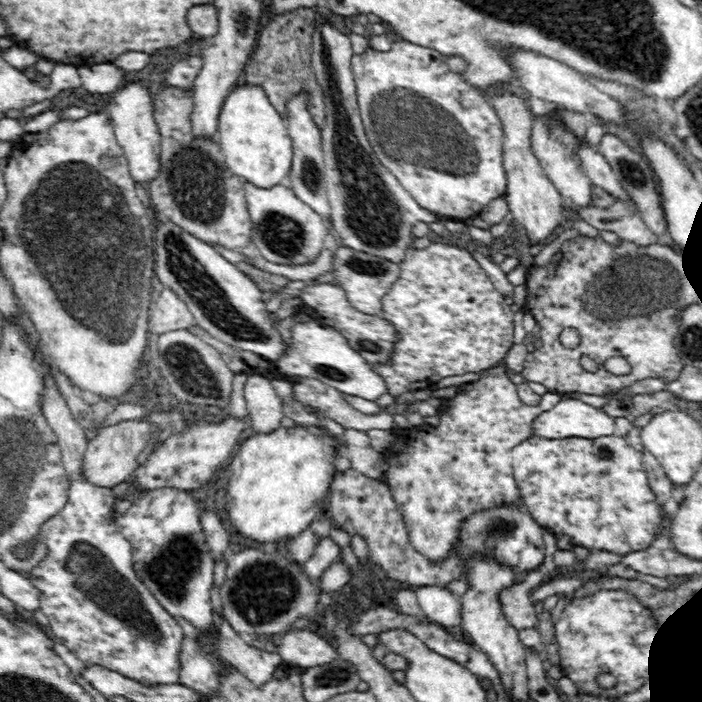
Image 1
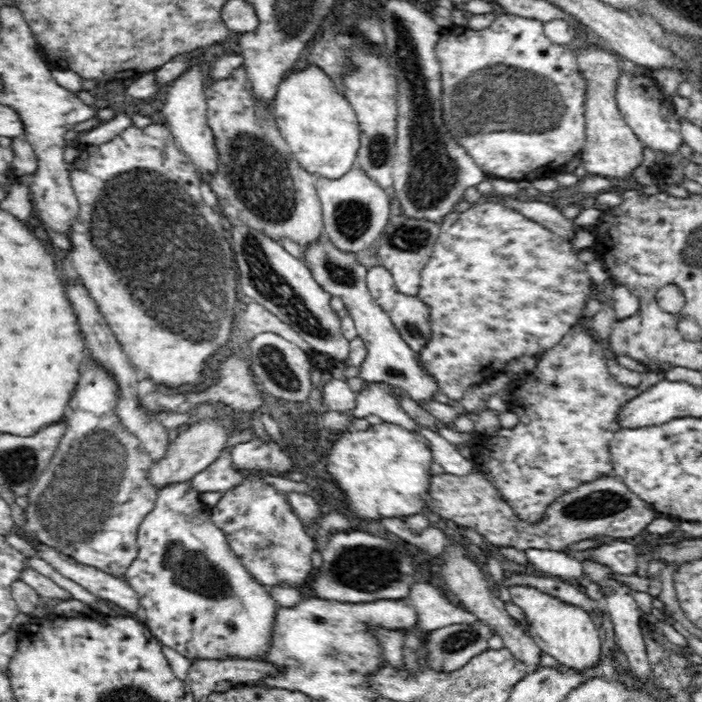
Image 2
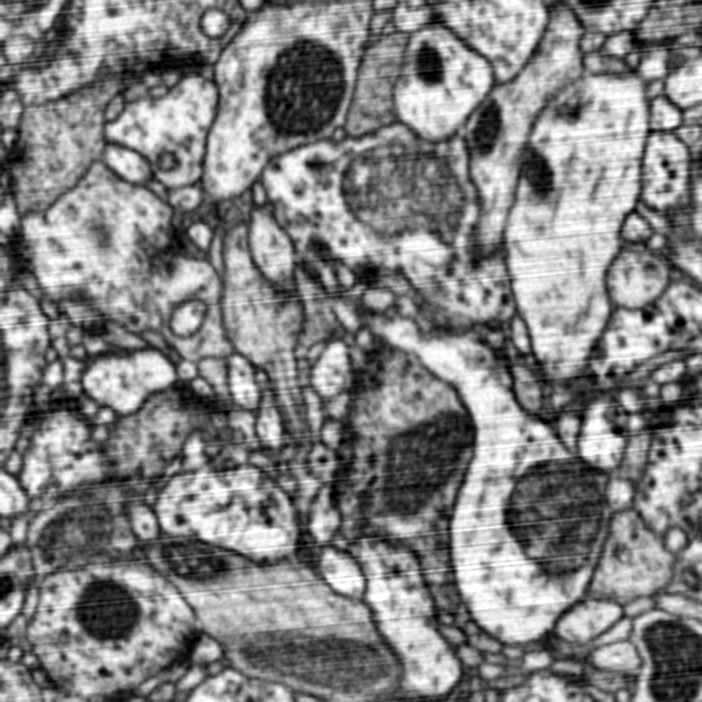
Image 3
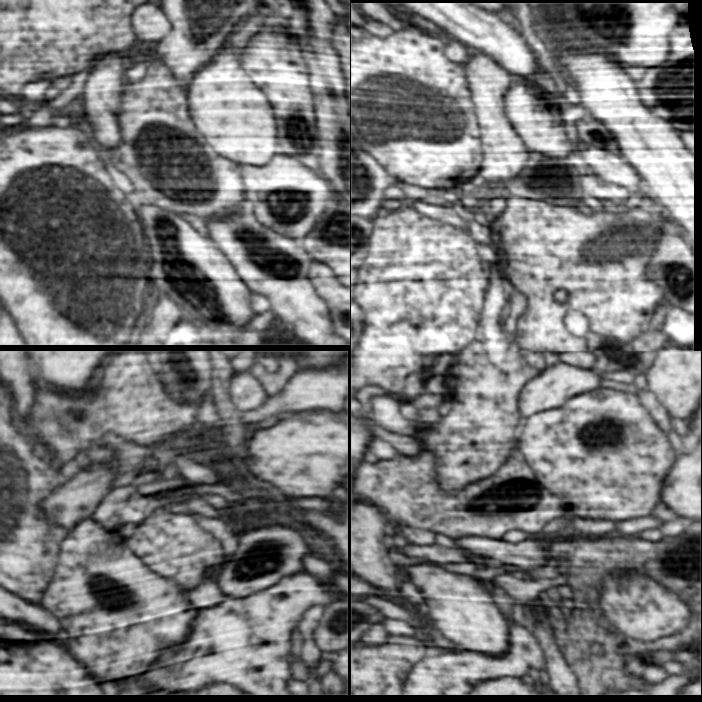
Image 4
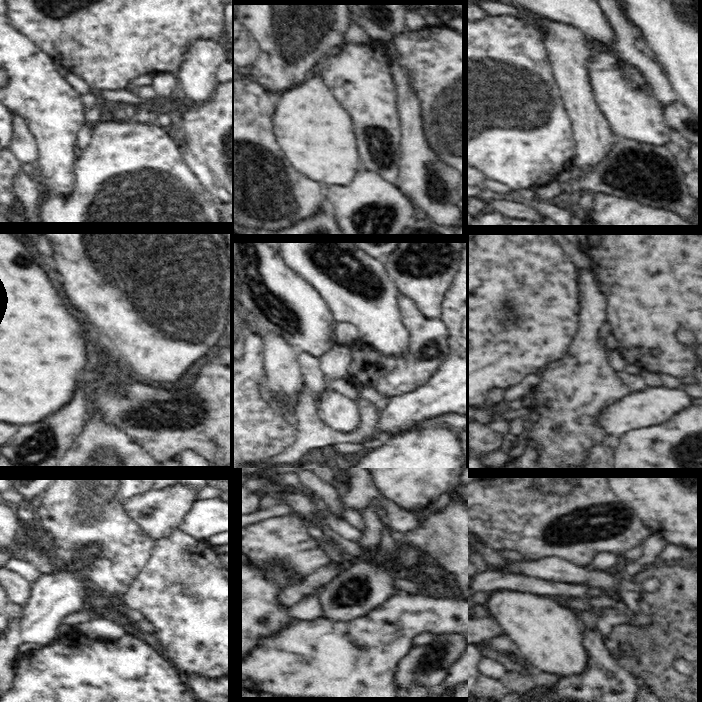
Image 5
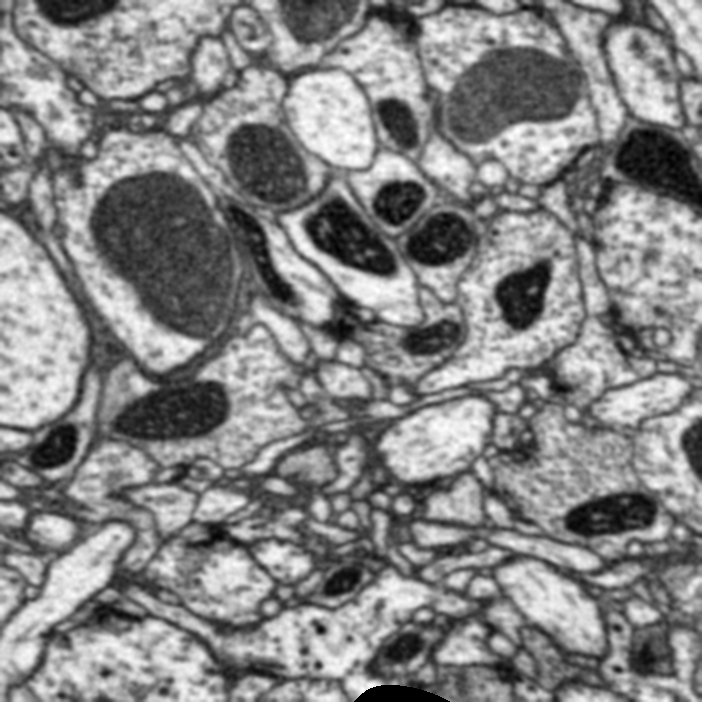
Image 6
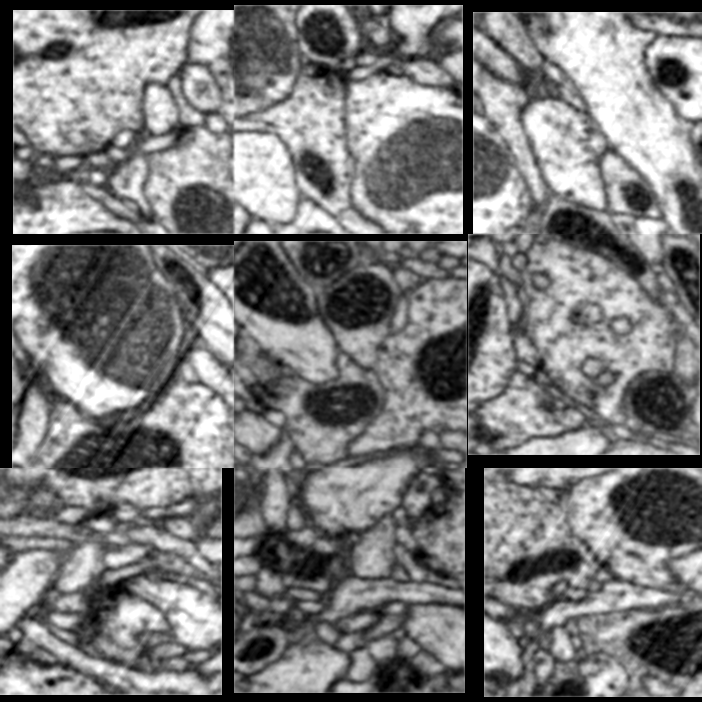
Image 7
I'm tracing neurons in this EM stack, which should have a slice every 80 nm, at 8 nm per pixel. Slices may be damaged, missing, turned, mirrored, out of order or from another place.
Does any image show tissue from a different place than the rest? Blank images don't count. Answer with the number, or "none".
3

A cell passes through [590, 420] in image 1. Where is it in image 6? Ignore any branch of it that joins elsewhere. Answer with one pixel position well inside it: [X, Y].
[625, 406]

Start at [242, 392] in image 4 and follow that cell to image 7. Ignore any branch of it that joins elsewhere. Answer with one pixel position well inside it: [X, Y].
[250, 427]

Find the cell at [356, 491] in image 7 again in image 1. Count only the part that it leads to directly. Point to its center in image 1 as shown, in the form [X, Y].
[274, 484]

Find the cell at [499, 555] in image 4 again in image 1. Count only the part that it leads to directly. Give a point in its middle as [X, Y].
[516, 602]

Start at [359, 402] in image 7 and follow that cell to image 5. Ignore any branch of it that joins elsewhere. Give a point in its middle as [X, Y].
[392, 376]

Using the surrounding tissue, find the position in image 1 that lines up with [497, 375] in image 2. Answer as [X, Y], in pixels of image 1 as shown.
[439, 388]

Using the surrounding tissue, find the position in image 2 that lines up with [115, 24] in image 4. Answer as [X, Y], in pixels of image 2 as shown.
[203, 18]

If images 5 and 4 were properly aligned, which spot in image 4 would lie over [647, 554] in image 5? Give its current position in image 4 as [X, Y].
[561, 531]

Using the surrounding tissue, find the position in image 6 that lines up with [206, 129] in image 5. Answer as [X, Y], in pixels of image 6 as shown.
[213, 134]

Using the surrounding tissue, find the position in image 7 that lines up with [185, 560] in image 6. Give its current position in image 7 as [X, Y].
[91, 602]

